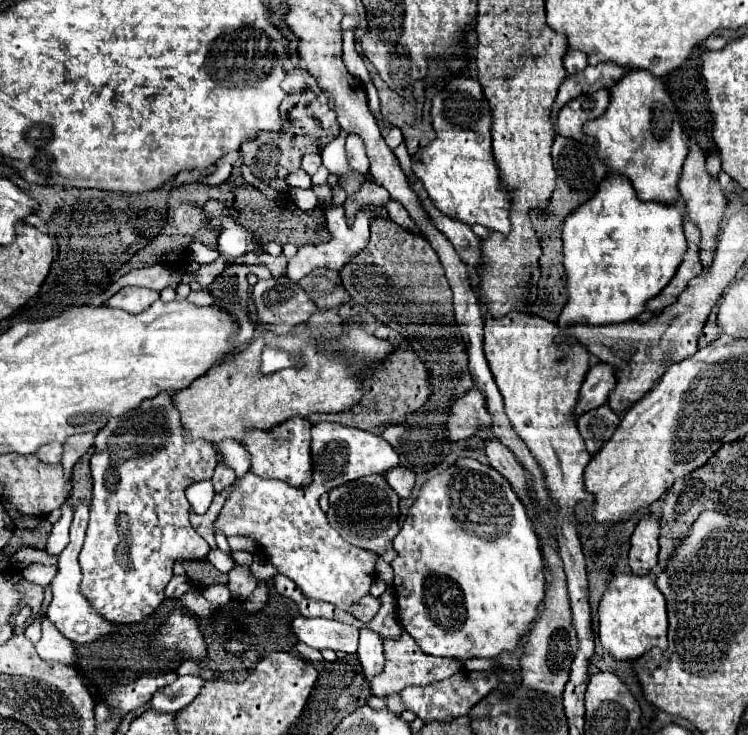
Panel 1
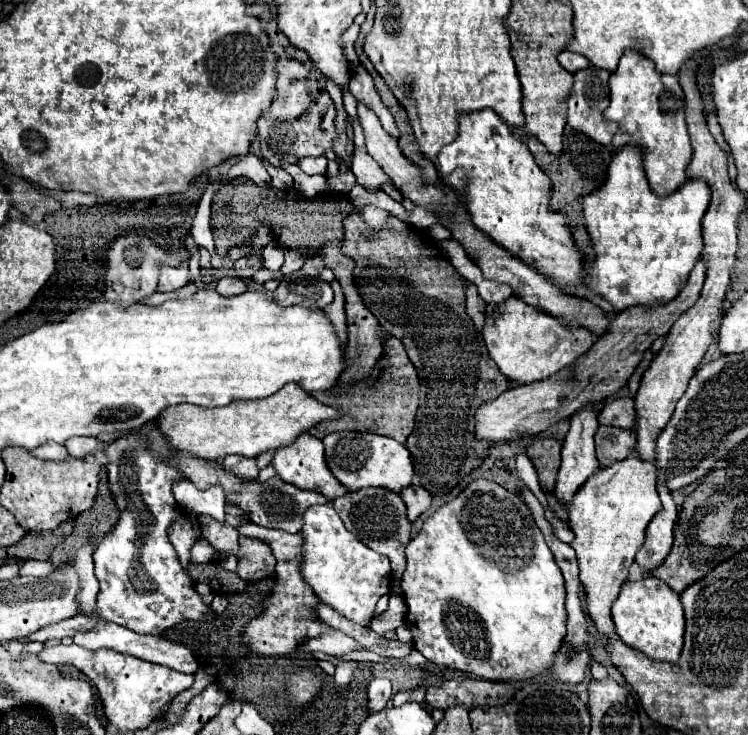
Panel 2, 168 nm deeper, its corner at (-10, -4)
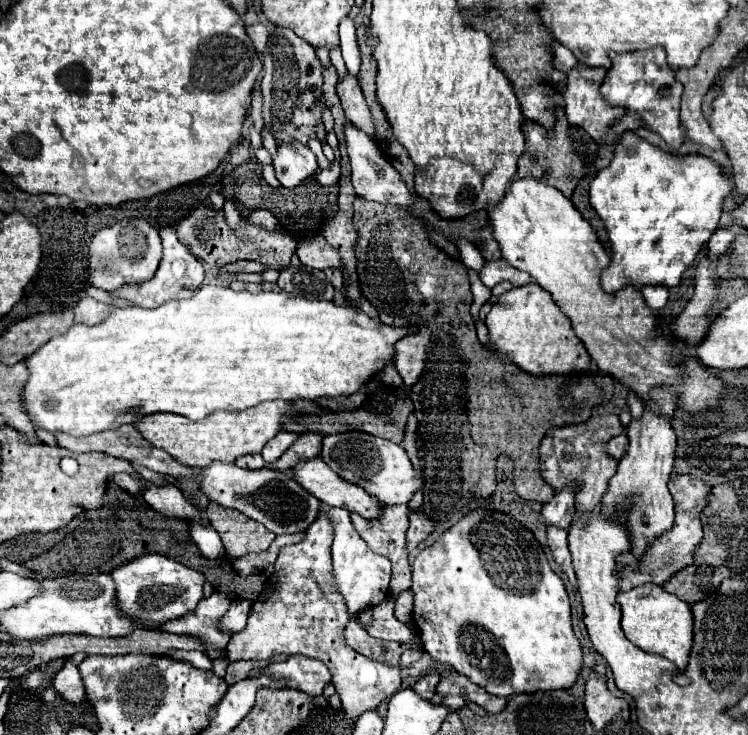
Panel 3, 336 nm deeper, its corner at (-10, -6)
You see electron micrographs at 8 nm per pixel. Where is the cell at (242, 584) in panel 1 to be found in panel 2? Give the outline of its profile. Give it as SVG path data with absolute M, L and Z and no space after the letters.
M240 536L240 554L238 554L238 576L242 580L262 580L274 572L276 560L266 542L258 542L252 536Z

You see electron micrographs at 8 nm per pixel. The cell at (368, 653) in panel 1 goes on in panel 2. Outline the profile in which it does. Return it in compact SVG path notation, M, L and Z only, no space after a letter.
M376 674L368 684L368 714L384 710L392 698L392 682L384 674Z

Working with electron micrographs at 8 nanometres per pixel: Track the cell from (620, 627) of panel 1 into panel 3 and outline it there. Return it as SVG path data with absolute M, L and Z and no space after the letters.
M642 584L628 592L618 592L618 602L622 606L622 630L626 638L662 658L668 658L676 664L678 670L684 670L688 664L688 654L692 648L692 612L690 604L680 600L678 596L668 594L658 584Z

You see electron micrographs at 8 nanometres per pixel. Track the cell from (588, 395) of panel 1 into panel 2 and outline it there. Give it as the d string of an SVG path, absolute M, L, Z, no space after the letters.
M592 406L580 410L572 416L572 426L570 426L570 432L564 438L564 446L562 446L562 464L560 464L556 488L554 488L554 494L562 504L568 504L574 498L576 490L580 490L580 486L600 468L598 458L594 454L594 432L596 432L596 428L598 428L598 420L596 420L596 412L592 410Z

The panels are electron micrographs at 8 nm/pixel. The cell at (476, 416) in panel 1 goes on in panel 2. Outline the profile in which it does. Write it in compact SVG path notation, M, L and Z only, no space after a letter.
M698 260L692 268L688 282L678 292L678 296L666 304L660 306L632 306L628 310L622 310L608 326L608 330L598 338L598 342L590 348L588 354L580 356L572 366L556 372L554 376L532 382L526 386L514 386L506 390L500 398L486 402L478 414L476 414L476 436L484 440L496 440L496 442L508 442L518 440L522 436L536 436L556 422L570 418L578 410L582 410L588 404L598 404L614 396L620 388L624 388L634 374L636 366L640 364L644 352L652 346L650 336L666 336L672 324L684 314L688 308L692 308L700 296L700 288L706 276L706 264L704 260Z

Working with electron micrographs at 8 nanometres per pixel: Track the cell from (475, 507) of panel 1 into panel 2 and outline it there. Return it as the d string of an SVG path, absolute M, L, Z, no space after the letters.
M482 478L468 484L464 492L460 492L452 502L442 506L434 516L430 516L424 522L424 528L418 532L418 536L406 546L406 560L408 560L408 566L406 566L406 572L402 576L402 590L404 590L406 604L408 604L406 628L412 632L416 650L420 650L428 662L448 666L448 668L454 668L454 670L462 670L462 672L470 672L470 674L476 674L478 678L490 680L490 682L530 680L530 678L546 672L548 668L552 668L554 654L556 654L556 650L560 650L562 640L566 636L564 578L560 574L558 564L554 562L550 548L544 542L540 528L534 524L532 512L528 510L528 506L516 494L508 492L506 488L502 488L494 482L482 480Z

